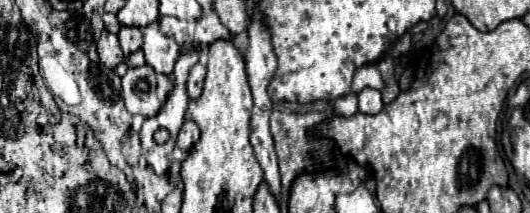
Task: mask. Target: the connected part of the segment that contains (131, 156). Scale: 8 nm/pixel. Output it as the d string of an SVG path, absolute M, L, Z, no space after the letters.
M135 126L135 128L129 132L127 142L123 144L123 156L125 156L127 164L131 164L131 166L137 166L139 156L141 156L141 142L139 142L139 132L137 132L137 128L139 128L139 126Z

